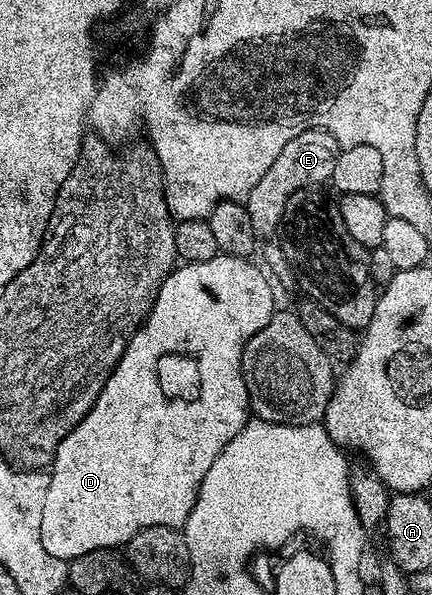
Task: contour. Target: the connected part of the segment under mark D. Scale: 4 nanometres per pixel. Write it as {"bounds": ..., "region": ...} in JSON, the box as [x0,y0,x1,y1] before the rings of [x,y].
{"bounds":[42,255,277,562],"region":[[[218,255],[202,263],[189,261],[173,269],[171,275],[162,283],[158,299],[154,299],[154,307],[149,311],[144,324],[128,341],[118,367],[114,367],[110,379],[106,379],[106,387],[102,387],[94,407],[86,415],[86,419],[82,419],[82,423],[78,423],[78,427],[74,427],[74,431],[70,431],[70,435],[66,435],[66,439],[60,441],[56,458],[52,460],[50,472],[47,474],[46,503],[42,507],[42,547],[46,547],[50,555],[54,555],[60,561],[69,562],[95,549],[127,546],[128,540],[146,527],[183,530],[186,519],[190,519],[190,511],[198,499],[202,479],[206,479],[206,471],[210,471],[214,459],[222,455],[226,443],[230,443],[230,439],[234,439],[234,435],[238,435],[238,431],[242,431],[242,427],[250,420],[248,392],[242,371],[244,348],[249,339],[258,335],[258,331],[262,331],[266,323],[270,323],[277,308],[276,301],[272,298],[271,283],[264,278],[263,271],[258,266],[251,265],[252,263],[246,257],[227,255]]]}

